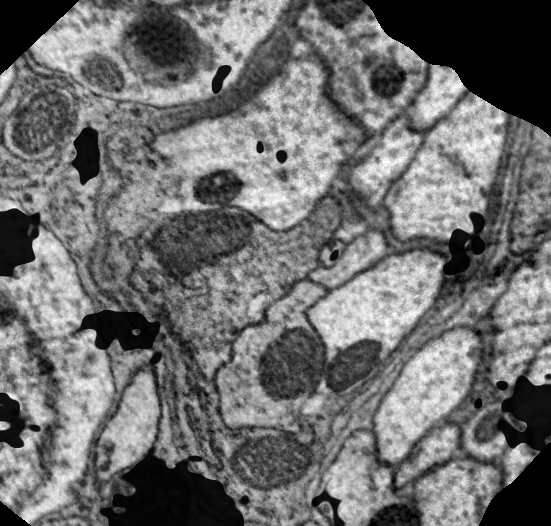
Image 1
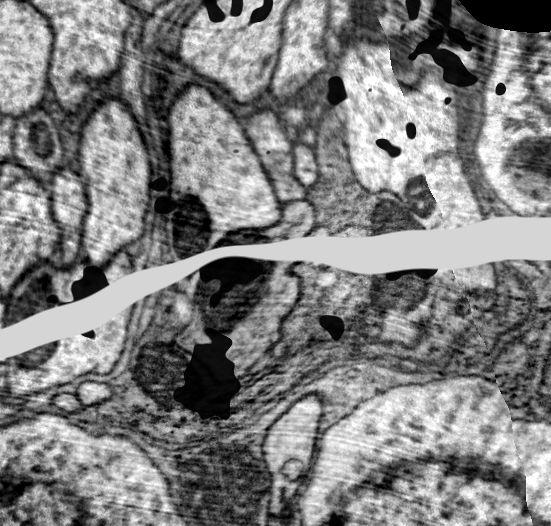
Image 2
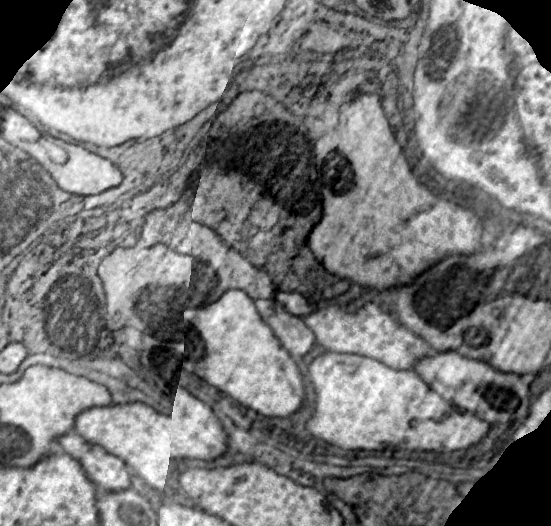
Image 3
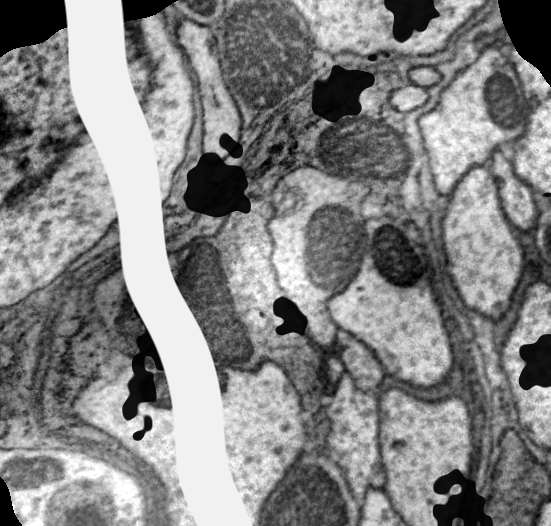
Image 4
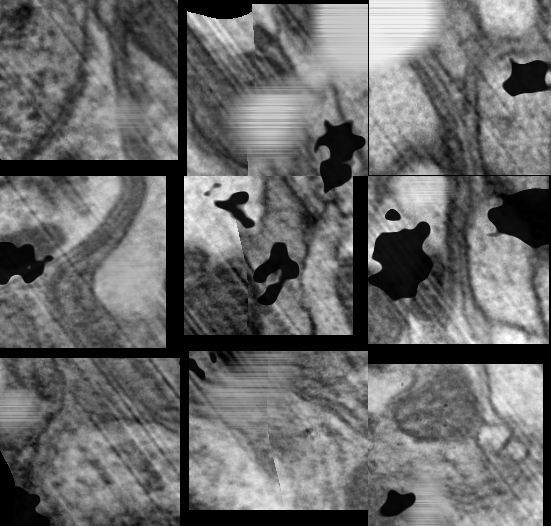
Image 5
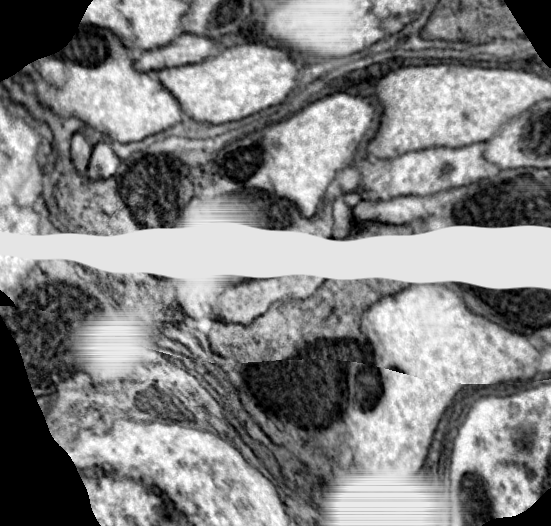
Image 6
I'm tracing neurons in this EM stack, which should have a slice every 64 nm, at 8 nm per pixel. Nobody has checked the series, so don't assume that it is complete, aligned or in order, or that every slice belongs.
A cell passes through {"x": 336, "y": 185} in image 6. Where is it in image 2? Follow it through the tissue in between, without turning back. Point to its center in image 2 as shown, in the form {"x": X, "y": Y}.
{"x": 266, "y": 132}

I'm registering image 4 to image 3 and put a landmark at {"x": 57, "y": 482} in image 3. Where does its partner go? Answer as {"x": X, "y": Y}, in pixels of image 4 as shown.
{"x": 541, "y": 167}

